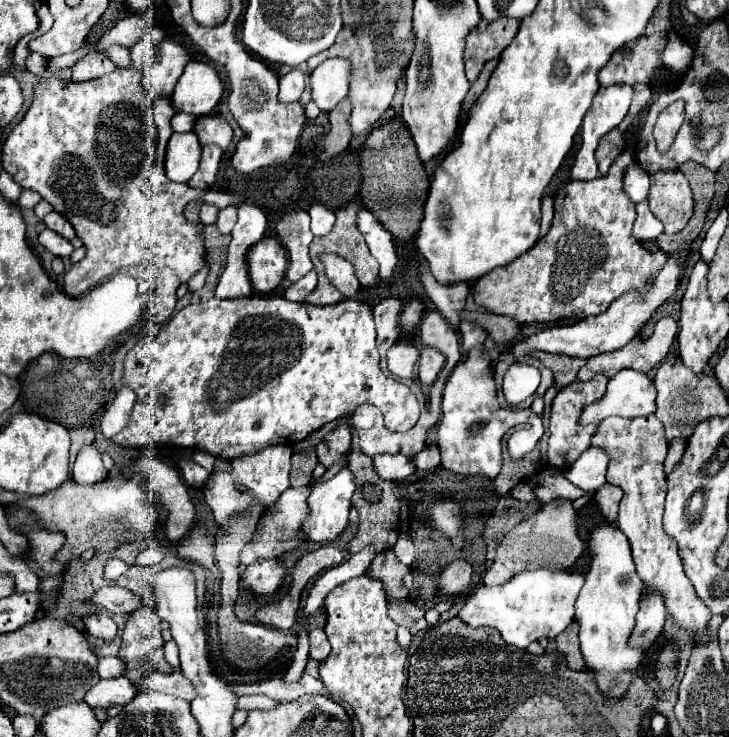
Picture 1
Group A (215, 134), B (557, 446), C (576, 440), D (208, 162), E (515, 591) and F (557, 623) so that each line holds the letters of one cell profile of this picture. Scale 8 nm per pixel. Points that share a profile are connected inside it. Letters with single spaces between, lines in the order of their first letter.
A
B C
D
E F

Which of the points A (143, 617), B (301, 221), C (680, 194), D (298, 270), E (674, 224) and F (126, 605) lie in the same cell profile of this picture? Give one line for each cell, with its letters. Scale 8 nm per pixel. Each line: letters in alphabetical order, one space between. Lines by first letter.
A
B D
C E
F

